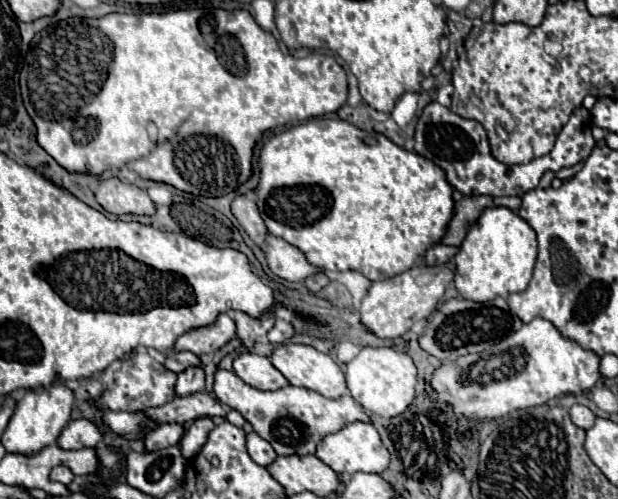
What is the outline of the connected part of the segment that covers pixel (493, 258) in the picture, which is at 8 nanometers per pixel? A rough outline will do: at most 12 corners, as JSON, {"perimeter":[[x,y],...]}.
{"perimeter":[[509,207],[469,227],[455,287],[469,301],[523,291],[533,227]]}

